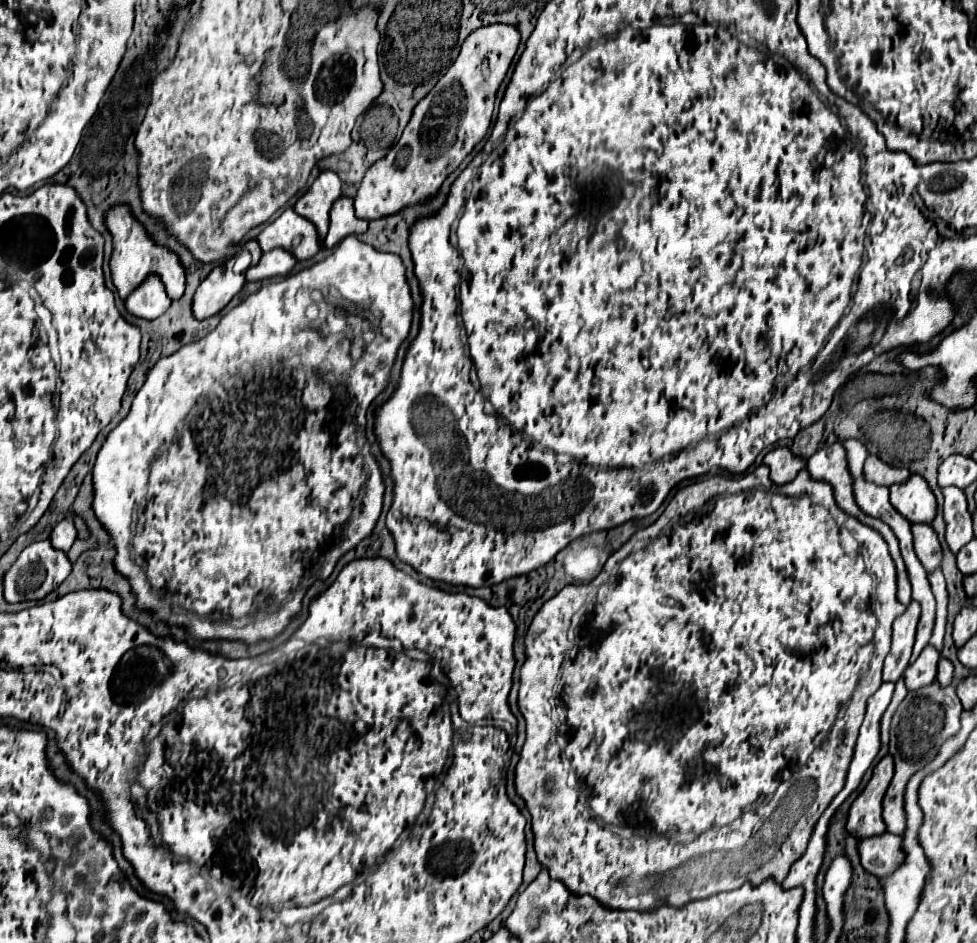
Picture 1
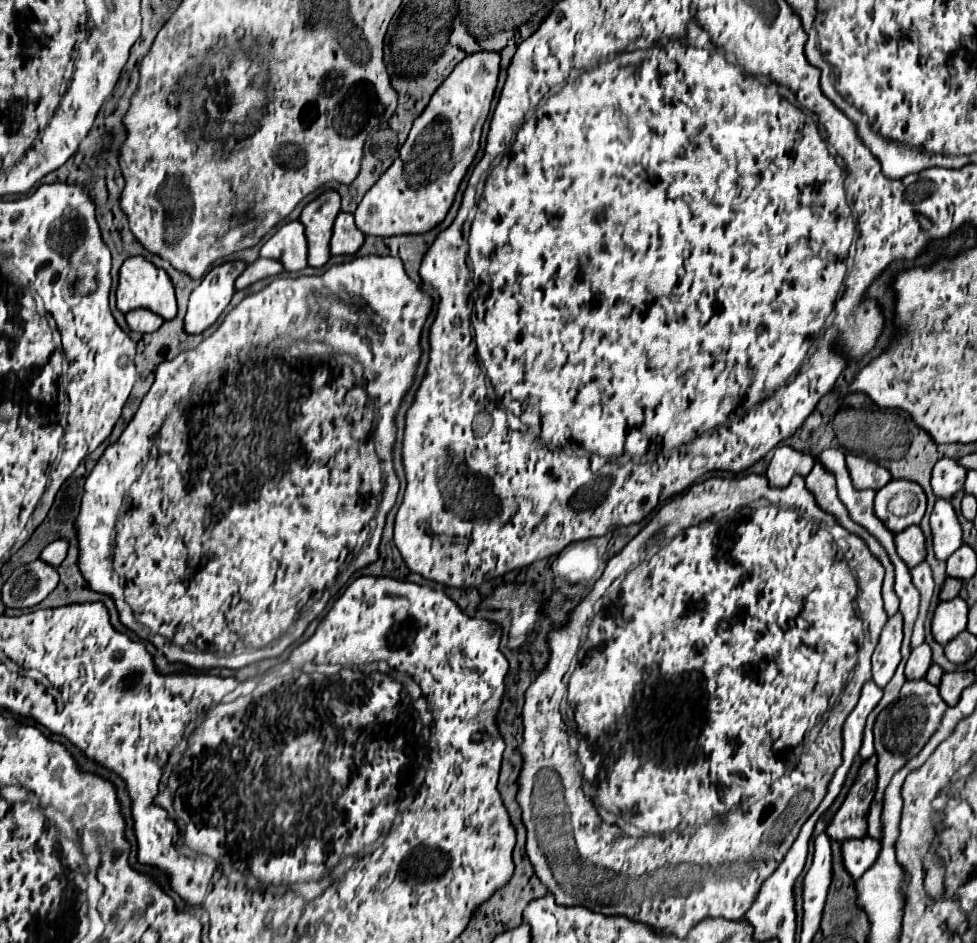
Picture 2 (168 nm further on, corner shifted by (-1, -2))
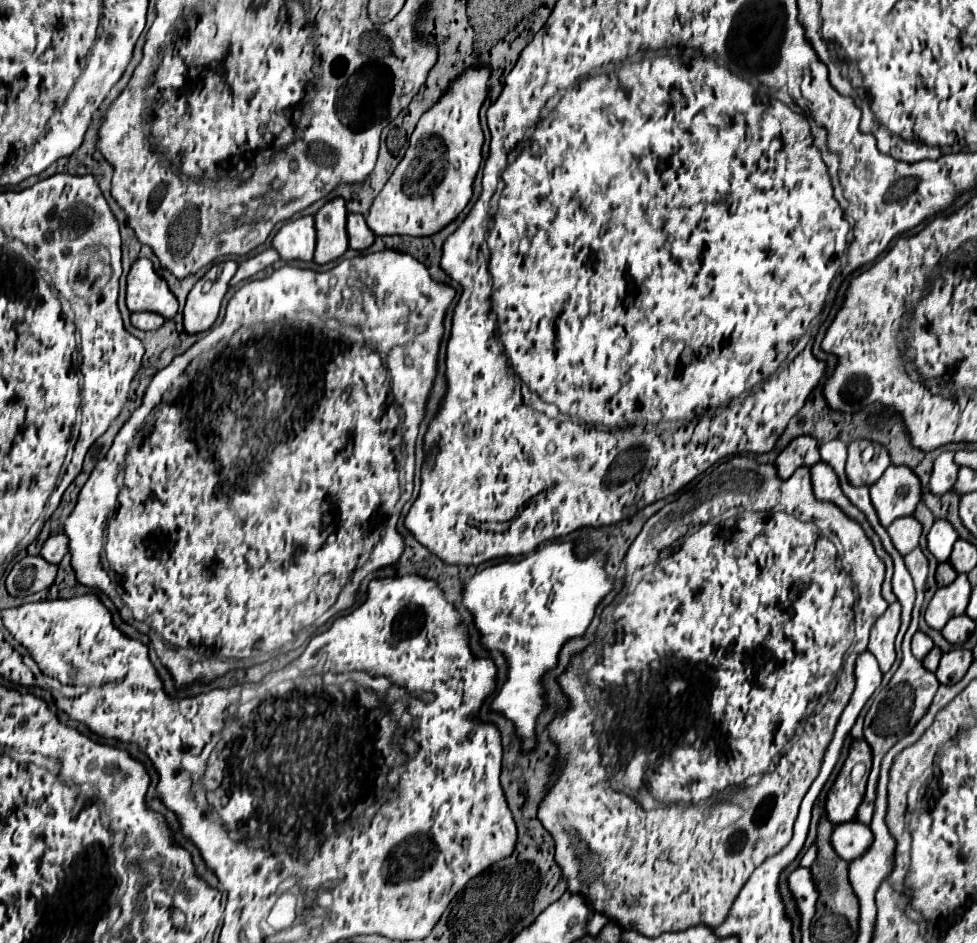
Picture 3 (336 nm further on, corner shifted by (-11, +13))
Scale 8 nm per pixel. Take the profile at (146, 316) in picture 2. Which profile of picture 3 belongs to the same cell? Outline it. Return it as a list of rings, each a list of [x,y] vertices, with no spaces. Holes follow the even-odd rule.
[[[135,312],[131,314],[131,324],[141,330],[157,330],[165,322],[163,316],[157,316],[157,312]]]

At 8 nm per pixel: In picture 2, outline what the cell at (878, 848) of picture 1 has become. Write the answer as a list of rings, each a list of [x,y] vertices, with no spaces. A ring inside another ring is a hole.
[[[849,839],[841,843],[843,865],[853,879],[859,879],[871,863],[875,863],[875,855],[879,855],[879,841],[877,839]]]

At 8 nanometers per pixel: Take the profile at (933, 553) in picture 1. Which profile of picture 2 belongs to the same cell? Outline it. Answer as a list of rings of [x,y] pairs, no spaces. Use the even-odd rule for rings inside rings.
[[[911,525],[895,535],[895,547],[897,555],[905,561],[907,567],[915,567],[925,561],[925,537],[919,525]]]

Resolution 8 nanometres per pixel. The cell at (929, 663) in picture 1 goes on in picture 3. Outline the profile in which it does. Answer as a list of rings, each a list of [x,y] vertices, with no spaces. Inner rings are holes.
[[[917,632],[917,634],[913,636],[913,642],[911,642],[911,652],[913,652],[913,656],[915,656],[917,660],[923,660],[923,658],[931,652],[933,646],[935,646],[933,640],[931,640],[925,632]]]

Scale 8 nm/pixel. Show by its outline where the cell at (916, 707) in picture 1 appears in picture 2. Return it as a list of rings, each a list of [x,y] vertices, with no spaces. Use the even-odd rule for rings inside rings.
[[[905,681],[899,699],[887,705],[875,719],[875,753],[877,753],[877,789],[875,789],[875,801],[871,801],[871,807],[867,811],[867,835],[873,839],[879,839],[879,803],[883,799],[883,791],[887,787],[887,781],[891,781],[891,775],[907,763],[907,759],[915,757],[923,743],[929,739],[929,735],[935,733],[935,727],[939,727],[939,719],[943,717],[943,711],[947,705],[943,699],[939,699],[939,689],[927,681]]]

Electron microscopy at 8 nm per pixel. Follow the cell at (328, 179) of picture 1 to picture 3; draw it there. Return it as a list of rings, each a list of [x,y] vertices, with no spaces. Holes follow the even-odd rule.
[[[333,198],[319,208],[315,214],[315,230],[317,230],[317,248],[315,248],[315,262],[327,264],[339,258],[347,246],[347,232],[345,232],[345,200]]]

